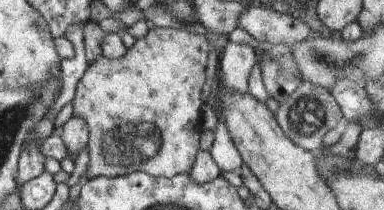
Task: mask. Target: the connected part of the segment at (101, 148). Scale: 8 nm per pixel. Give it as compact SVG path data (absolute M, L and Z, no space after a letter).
M153 25L152 28L147 30L144 38L136 39L134 44L130 48L127 48L126 52L120 58L111 59L101 54L89 63L84 74L79 78L73 100L71 101L73 105L72 115L82 117L86 121L89 130L87 134L89 160L84 174L80 177L83 182L100 175L117 177L118 175L130 174L136 171L142 171L153 177L166 178L180 173L190 172L195 156L200 150L198 148L198 137L202 130L200 116L201 106L204 104L200 100L200 92L202 92L200 88L206 82L206 72L204 70L206 70L206 56L208 56L209 49L207 38L204 35L189 33L183 28L156 27Z

